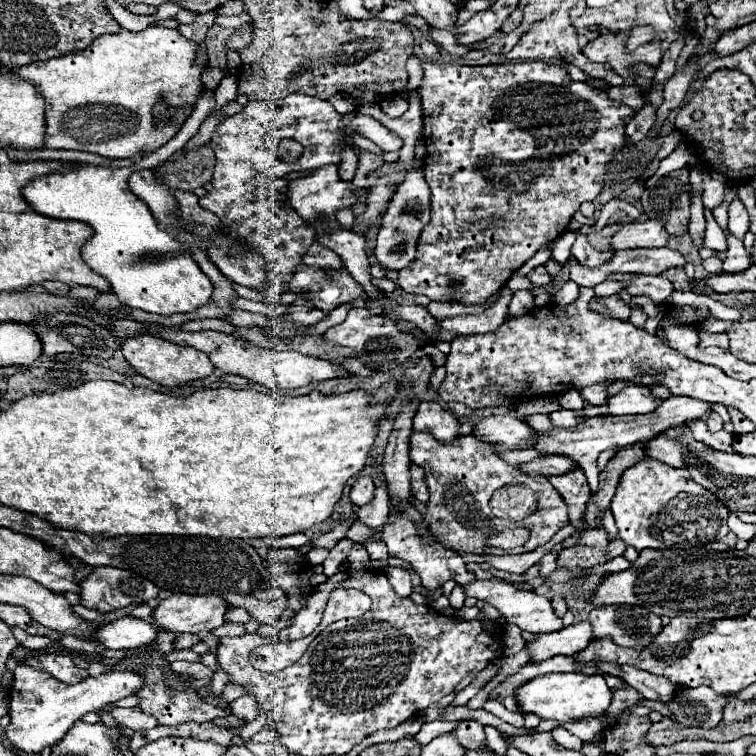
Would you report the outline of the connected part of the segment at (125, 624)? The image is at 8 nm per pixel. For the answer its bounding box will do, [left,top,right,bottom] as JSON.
[91,616,157,650]

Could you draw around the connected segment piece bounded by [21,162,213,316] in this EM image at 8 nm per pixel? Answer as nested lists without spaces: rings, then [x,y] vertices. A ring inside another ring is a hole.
[[[75,162],[73,168],[75,170],[39,176],[29,182],[21,194],[37,214],[55,220],[79,220],[93,228],[91,238],[81,250],[83,260],[109,280],[111,292],[121,304],[169,316],[175,312],[197,310],[209,302],[209,294],[213,292],[209,278],[201,274],[201,268],[193,262],[187,248],[157,226],[149,206],[145,206],[145,202],[127,186],[129,174],[147,168],[145,164],[111,168]]]

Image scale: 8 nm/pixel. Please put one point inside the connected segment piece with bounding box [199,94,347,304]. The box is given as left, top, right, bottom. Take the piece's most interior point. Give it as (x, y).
(245, 144)

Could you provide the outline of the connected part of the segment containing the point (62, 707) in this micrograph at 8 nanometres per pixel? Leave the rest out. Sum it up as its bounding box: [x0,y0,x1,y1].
[5,664,143,754]

